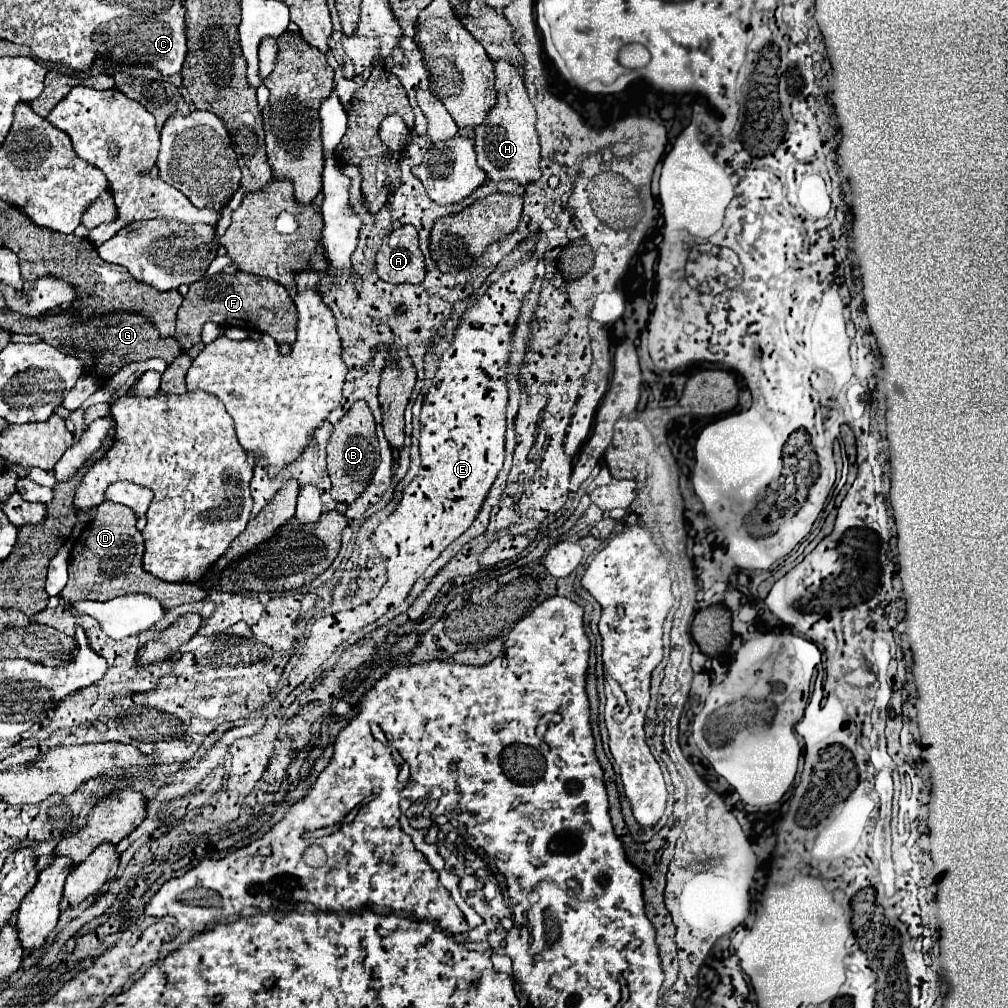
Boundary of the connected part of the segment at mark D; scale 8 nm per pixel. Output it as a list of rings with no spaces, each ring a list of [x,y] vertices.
[[[103,501],[97,507],[97,515],[91,523],[85,525],[83,533],[79,535],[77,543],[71,549],[69,557],[69,583],[61,591],[61,597],[67,603],[93,599],[93,601],[107,601],[113,597],[119,597],[123,593],[145,593],[149,597],[155,597],[165,609],[201,601],[207,593],[201,591],[193,583],[165,583],[157,577],[151,577],[143,565],[143,537],[135,527],[137,517],[129,507]]]

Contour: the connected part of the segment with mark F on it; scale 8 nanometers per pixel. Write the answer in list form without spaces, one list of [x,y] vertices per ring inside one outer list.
[[[227,267],[225,271],[213,275],[213,277],[203,277],[195,283],[189,285],[189,293],[185,295],[181,307],[179,307],[179,313],[177,313],[177,331],[179,331],[179,337],[183,337],[181,345],[187,349],[189,345],[195,345],[199,341],[199,335],[201,335],[201,327],[207,323],[207,321],[213,321],[217,325],[221,325],[223,329],[225,327],[233,327],[233,325],[239,325],[247,331],[259,331],[259,333],[267,333],[271,335],[277,343],[283,343],[283,345],[293,345],[295,343],[295,305],[293,305],[293,299],[289,297],[287,289],[279,283],[275,283],[273,279],[267,279],[267,277],[259,277],[259,275],[251,275],[251,273],[243,273],[243,271],[235,271],[233,267]]]

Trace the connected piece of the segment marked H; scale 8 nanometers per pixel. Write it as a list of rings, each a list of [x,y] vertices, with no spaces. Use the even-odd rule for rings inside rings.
[[[495,61],[495,91],[497,105],[489,117],[475,129],[475,153],[479,167],[487,173],[489,181],[517,181],[519,185],[533,183],[541,177],[539,135],[535,129],[537,113],[523,85],[517,69],[505,61]]]

